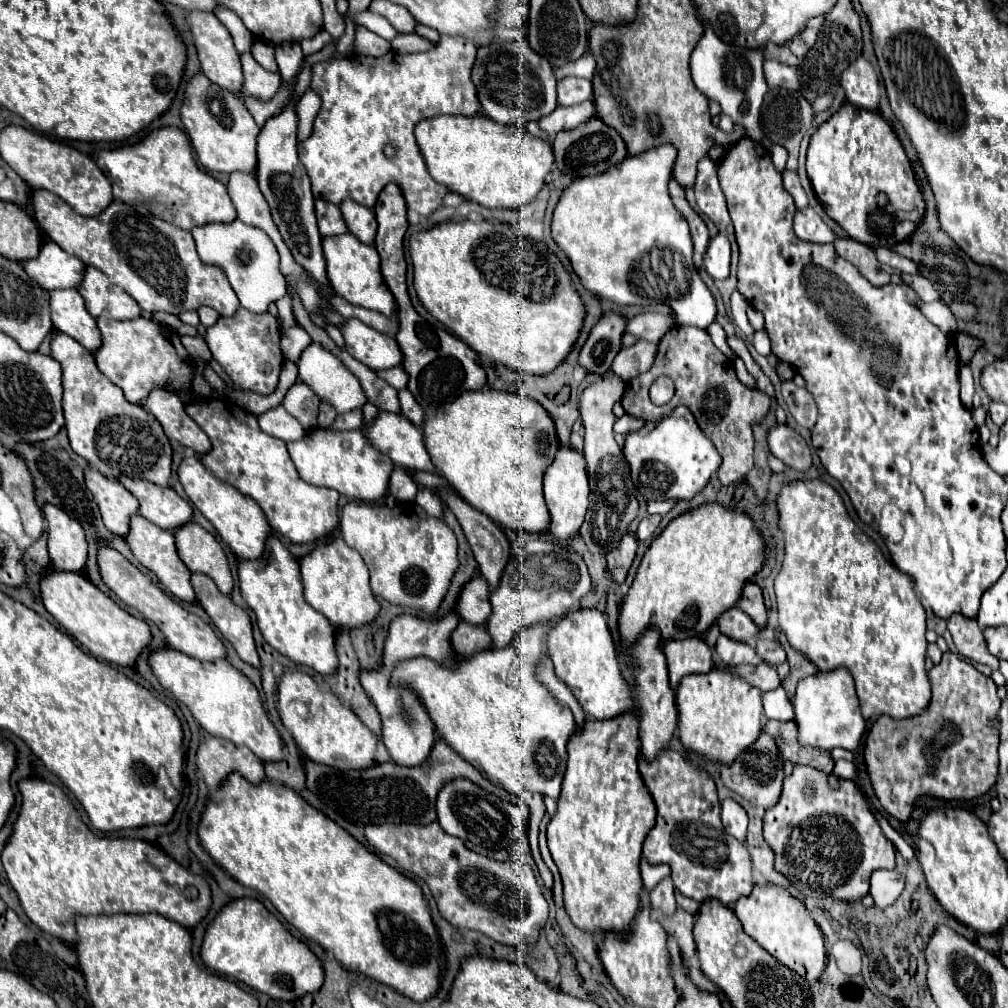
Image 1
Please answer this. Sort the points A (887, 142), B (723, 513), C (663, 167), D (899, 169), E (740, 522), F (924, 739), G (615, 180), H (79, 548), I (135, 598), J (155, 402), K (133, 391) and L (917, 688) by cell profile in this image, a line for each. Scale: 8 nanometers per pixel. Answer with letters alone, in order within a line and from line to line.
A D
B E
C G
F
H
I
J
K
L

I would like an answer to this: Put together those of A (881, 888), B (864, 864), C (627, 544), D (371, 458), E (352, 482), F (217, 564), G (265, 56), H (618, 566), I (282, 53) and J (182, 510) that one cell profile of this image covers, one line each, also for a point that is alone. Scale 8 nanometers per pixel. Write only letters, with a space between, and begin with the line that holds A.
A
B
C H
D E
F
G
I
J

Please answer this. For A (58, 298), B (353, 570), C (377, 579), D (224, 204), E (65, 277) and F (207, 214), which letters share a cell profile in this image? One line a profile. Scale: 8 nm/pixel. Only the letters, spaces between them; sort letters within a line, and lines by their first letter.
A
B
C
D F
E

